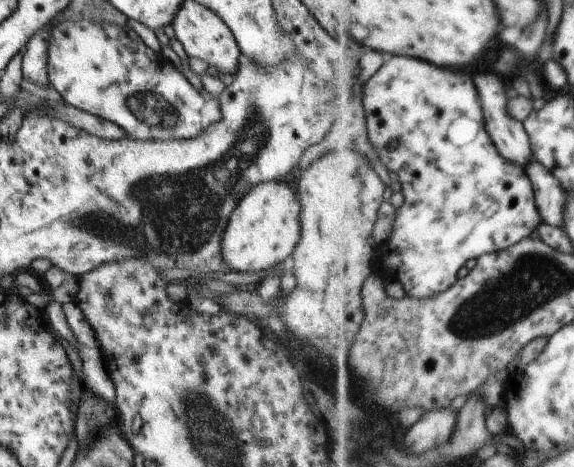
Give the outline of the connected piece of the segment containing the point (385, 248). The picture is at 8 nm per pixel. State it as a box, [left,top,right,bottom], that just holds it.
[362,57,544,298]

